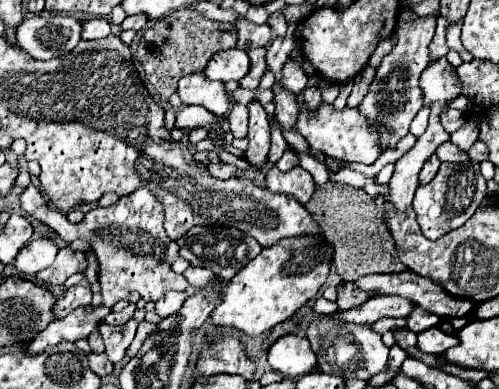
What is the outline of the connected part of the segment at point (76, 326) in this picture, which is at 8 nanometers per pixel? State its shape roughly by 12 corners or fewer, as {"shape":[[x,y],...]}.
{"shape":[[87,305],[51,321],[35,339],[21,343],[39,355],[61,341],[77,341],[111,309]]}

